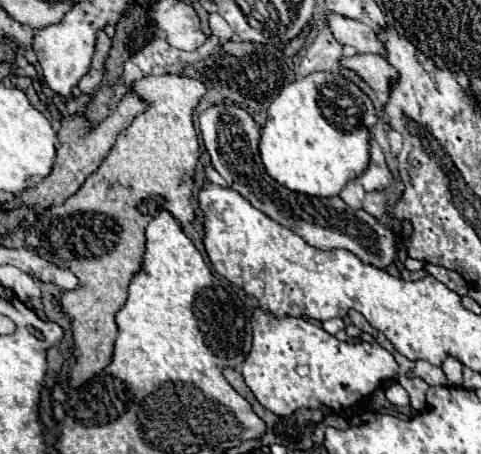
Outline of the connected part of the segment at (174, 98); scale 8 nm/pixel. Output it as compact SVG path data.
M172 74L144 76L140 80L134 80L130 88L148 104L148 110L138 114L132 124L118 134L116 144L110 148L108 156L102 160L98 170L86 178L78 192L72 194L64 204L50 206L42 214L38 214L38 222L26 230L24 238L26 246L34 248L38 256L60 268L68 268L78 278L80 288L64 290L56 296L60 312L70 320L74 340L72 348L76 366L70 374L70 388L78 388L80 384L90 380L110 360L114 338L118 334L114 314L122 308L122 302L126 300L126 286L138 272L138 266L142 262L144 228L148 226L148 222L154 218L154 214L160 212L160 208L172 212L172 216L180 222L192 222L192 174L198 160L198 138L192 126L192 110L202 94L206 94L206 88L198 80Z

